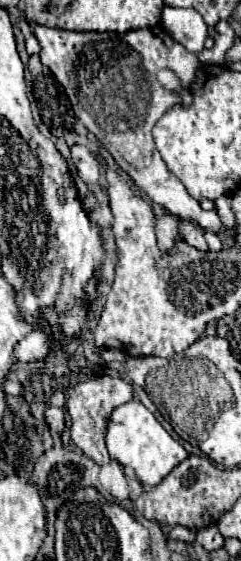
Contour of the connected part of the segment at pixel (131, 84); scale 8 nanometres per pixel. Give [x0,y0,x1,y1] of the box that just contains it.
[32,23,224,235]

